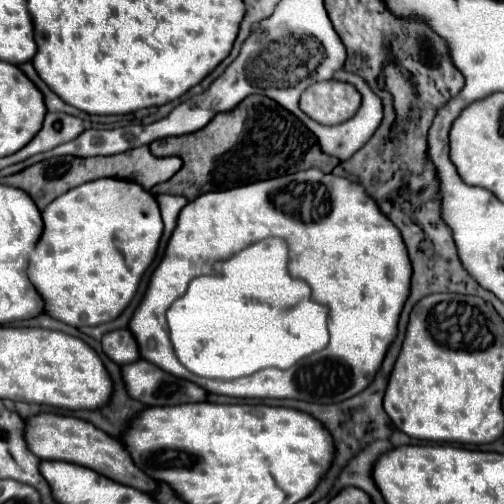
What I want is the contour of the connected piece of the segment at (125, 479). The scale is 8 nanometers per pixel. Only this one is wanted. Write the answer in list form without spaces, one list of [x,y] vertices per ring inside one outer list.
[[[40,412],[34,414],[26,420],[24,424],[26,428],[26,444],[28,450],[34,452],[40,460],[62,460],[62,462],[72,462],[78,466],[86,466],[114,482],[138,488],[142,492],[154,492],[156,490],[156,482],[152,478],[148,478],[140,468],[134,466],[130,454],[124,450],[124,446],[108,436],[106,432],[98,430],[96,426],[92,426],[86,420],[74,418],[74,416],[62,416],[62,414],[52,414],[52,412]]]

